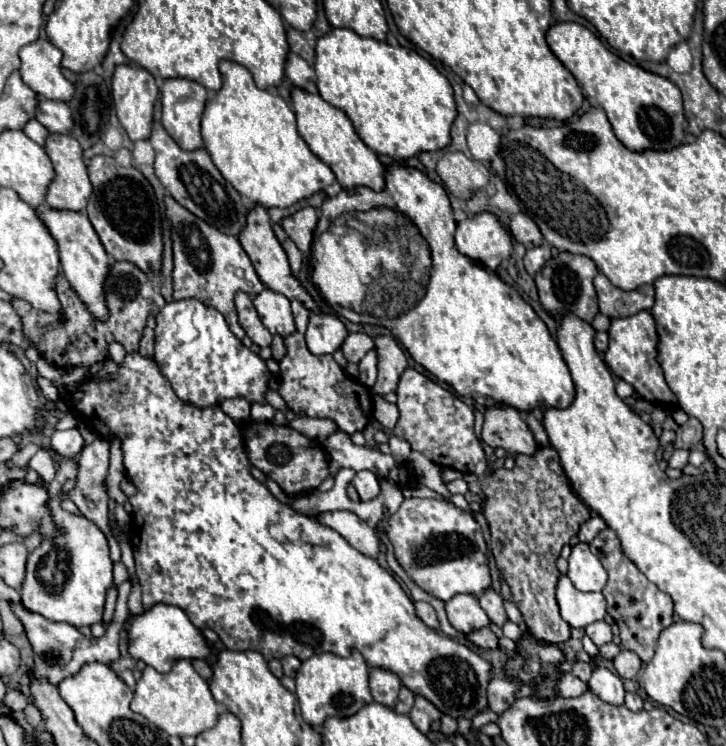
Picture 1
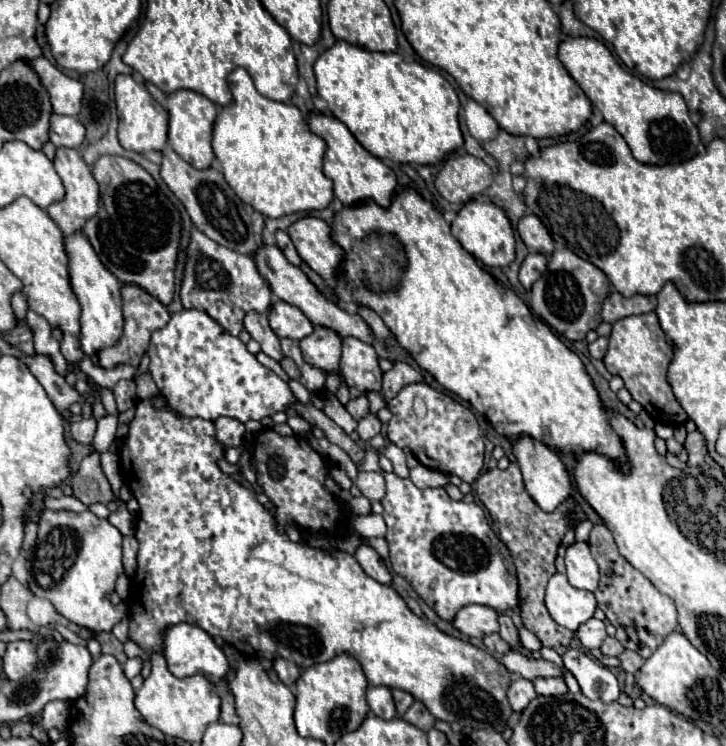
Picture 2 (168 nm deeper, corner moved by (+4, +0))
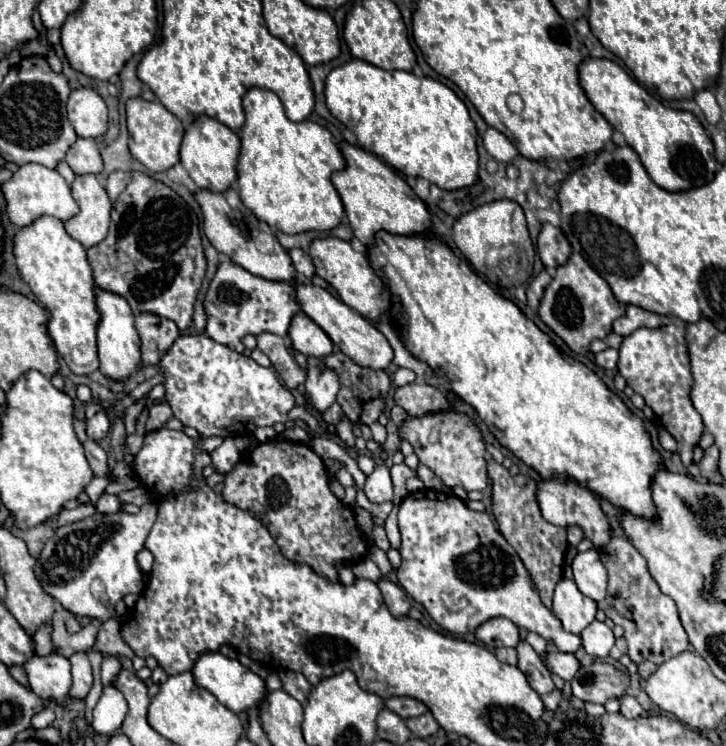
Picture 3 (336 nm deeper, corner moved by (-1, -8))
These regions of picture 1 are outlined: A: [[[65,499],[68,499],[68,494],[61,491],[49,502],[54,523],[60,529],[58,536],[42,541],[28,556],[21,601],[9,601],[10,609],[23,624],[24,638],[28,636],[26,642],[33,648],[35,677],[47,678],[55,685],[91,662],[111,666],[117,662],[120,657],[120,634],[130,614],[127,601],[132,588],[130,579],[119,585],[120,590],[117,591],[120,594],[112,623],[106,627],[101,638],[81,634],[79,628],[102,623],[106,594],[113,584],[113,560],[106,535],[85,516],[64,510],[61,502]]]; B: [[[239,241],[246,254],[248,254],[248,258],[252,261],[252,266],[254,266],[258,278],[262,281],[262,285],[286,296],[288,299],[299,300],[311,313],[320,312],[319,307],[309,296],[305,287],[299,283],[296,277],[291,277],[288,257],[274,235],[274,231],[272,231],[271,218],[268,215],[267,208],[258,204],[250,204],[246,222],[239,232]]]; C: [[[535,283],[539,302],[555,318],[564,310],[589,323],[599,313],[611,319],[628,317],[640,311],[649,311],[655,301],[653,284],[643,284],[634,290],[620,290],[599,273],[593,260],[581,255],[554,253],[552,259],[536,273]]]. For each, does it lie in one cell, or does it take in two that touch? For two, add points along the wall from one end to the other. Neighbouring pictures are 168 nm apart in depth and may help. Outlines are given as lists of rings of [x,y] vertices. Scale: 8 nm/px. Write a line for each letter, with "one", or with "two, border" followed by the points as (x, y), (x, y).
A: two, border (21, 601), (27, 609), (39, 613), (45, 619), (70, 623), (77, 629)
B: one
C: two, border (599, 273), (592, 279), (599, 312)

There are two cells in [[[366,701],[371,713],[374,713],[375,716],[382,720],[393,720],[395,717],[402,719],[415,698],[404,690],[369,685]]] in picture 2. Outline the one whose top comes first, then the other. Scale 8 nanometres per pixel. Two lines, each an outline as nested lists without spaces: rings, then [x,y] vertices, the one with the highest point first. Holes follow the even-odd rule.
[[[369,685],[366,693],[366,701],[371,713],[374,713],[378,718],[393,720],[393,718],[397,717],[391,689],[386,688],[386,686]]]
[[[391,689],[391,694],[395,702],[397,718],[402,719],[402,716],[404,716],[408,708],[414,703],[415,698],[412,694],[404,692],[404,690]]]

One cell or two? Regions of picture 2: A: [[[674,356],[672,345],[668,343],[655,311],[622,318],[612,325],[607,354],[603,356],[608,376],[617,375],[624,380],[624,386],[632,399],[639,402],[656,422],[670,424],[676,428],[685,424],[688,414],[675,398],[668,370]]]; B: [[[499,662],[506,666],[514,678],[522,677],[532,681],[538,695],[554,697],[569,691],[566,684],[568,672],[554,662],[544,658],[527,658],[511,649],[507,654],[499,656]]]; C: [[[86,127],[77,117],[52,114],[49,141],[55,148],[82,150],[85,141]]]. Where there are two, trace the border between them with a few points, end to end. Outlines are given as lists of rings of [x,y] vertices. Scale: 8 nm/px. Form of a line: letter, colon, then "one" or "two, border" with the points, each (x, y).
A: one
B: two, border (530, 680), (539, 676), (553, 676), (565, 681)
C: one

